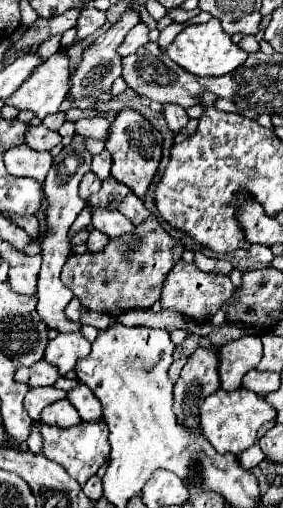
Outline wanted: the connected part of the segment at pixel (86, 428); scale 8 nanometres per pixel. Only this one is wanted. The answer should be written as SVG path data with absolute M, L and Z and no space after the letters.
M81 421L69 429L57 429L53 425L39 423L39 431L43 437L43 455L51 461L57 461L73 479L79 481L79 485L85 485L87 479L109 461L109 429L105 421Z

